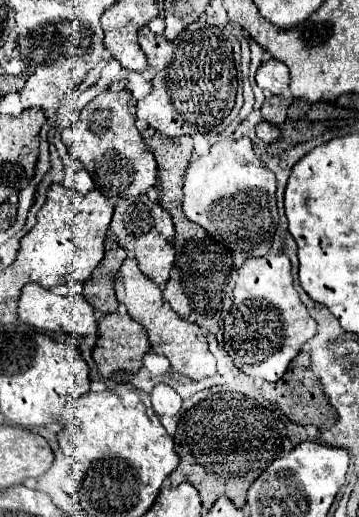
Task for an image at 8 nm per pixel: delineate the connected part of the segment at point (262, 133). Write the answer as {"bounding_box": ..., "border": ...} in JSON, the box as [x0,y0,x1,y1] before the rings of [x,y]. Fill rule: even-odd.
{"bounding_box":[257,121,279,143],"border":[[[261,121],[261,123],[257,123],[257,137],[263,139],[265,143],[271,143],[279,137],[279,127],[271,125],[267,121]]]}

